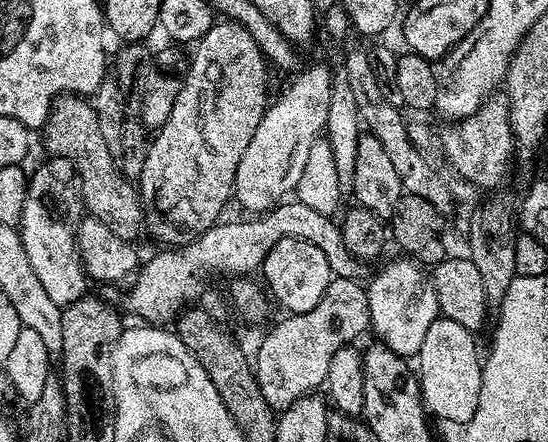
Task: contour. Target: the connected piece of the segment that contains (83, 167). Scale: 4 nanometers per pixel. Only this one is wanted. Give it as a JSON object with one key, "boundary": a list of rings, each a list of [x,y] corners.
{"boundary":[[[80,95],[58,96],[50,106],[50,116],[40,128],[40,135],[47,156],[68,159],[73,163],[85,214],[108,225],[116,237],[127,241],[137,240],[137,235],[144,231],[142,197],[137,186],[123,177],[120,167],[109,157],[99,123],[96,122],[93,102]]]}

